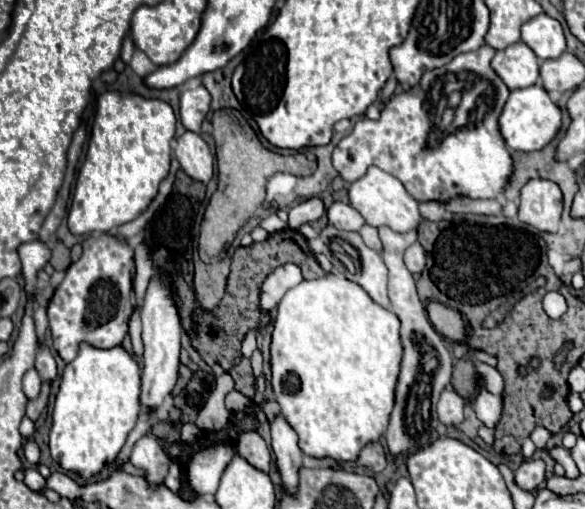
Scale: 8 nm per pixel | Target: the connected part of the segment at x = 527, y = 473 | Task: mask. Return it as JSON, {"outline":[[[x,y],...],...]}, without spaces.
{"outline":[[[531,458],[525,460],[517,470],[515,470],[515,482],[523,488],[533,492],[541,482],[545,480],[545,462]]]}

